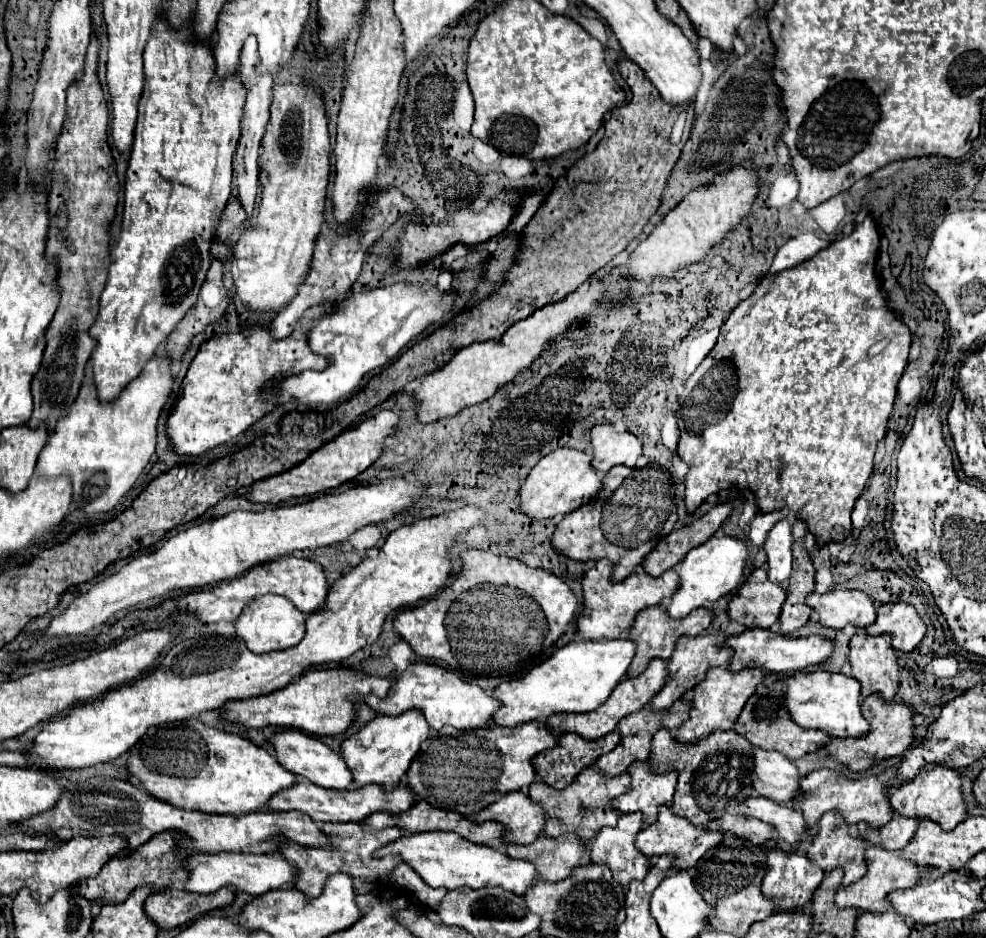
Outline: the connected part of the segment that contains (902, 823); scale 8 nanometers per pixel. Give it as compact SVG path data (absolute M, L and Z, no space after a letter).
M894 815L892 821L880 829L870 829L866 823L858 823L858 837L872 845L882 845L882 849L898 851L902 849L916 833L916 819L908 819L904 815Z

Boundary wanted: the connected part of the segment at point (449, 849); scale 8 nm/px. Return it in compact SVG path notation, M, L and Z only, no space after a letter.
M444 831L400 837L400 841L384 845L382 849L378 849L378 853L374 853L374 857L384 857L384 855L400 855L400 859L406 865L410 865L430 887L444 887L444 889L502 887L506 891L522 895L536 879L536 867L532 863L506 857L506 853L500 853L492 847L476 845L462 839L456 833L444 833Z

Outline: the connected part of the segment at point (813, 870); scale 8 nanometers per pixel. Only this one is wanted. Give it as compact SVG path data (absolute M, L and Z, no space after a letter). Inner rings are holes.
M772 849L768 851L768 857L766 857L766 877L762 879L762 895L770 897L778 911L792 913L802 909L812 899L822 879L824 879L824 871L818 865L814 865L802 851L788 853L782 849ZM792 897L798 897L794 901L796 905L792 905Z

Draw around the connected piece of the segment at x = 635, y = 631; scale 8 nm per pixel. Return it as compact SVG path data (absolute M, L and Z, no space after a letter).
M662 605L642 609L642 611L636 615L634 625L630 627L630 633L628 633L628 639L634 641L634 645L636 645L636 653L634 653L634 661L630 663L628 677L640 675L652 659L670 659L678 637L682 637L682 635L686 635L686 637L700 635L704 629L710 627L710 623L712 623L712 613L706 611L706 609L696 609L694 613L686 615L684 619L670 619L670 617L666 615L666 609L664 609Z

